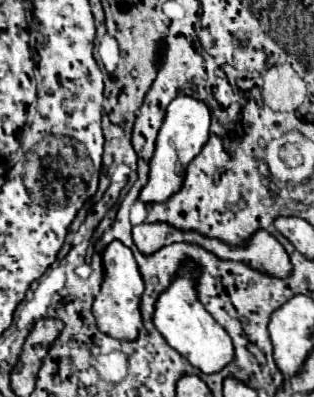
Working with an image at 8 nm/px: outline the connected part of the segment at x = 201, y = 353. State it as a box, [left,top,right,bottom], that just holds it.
[153,260,233,374]

